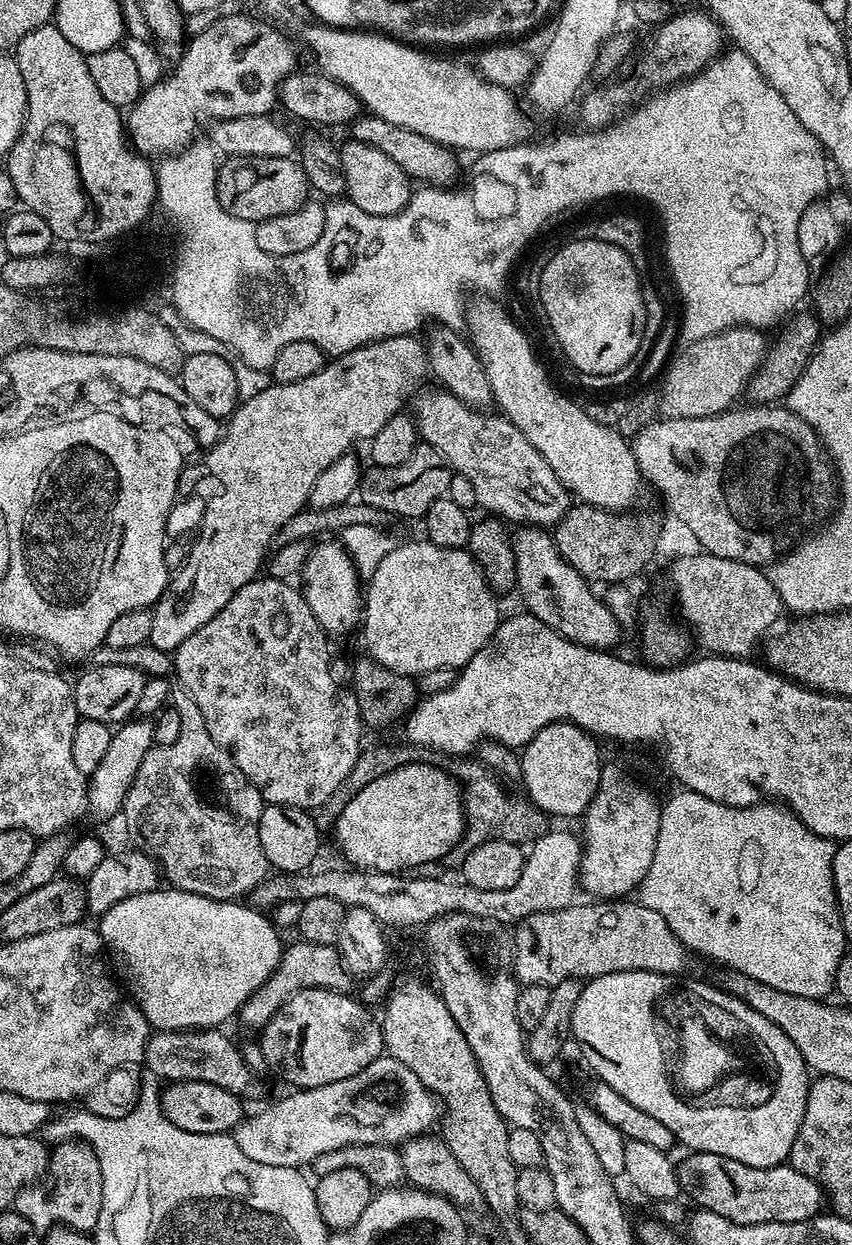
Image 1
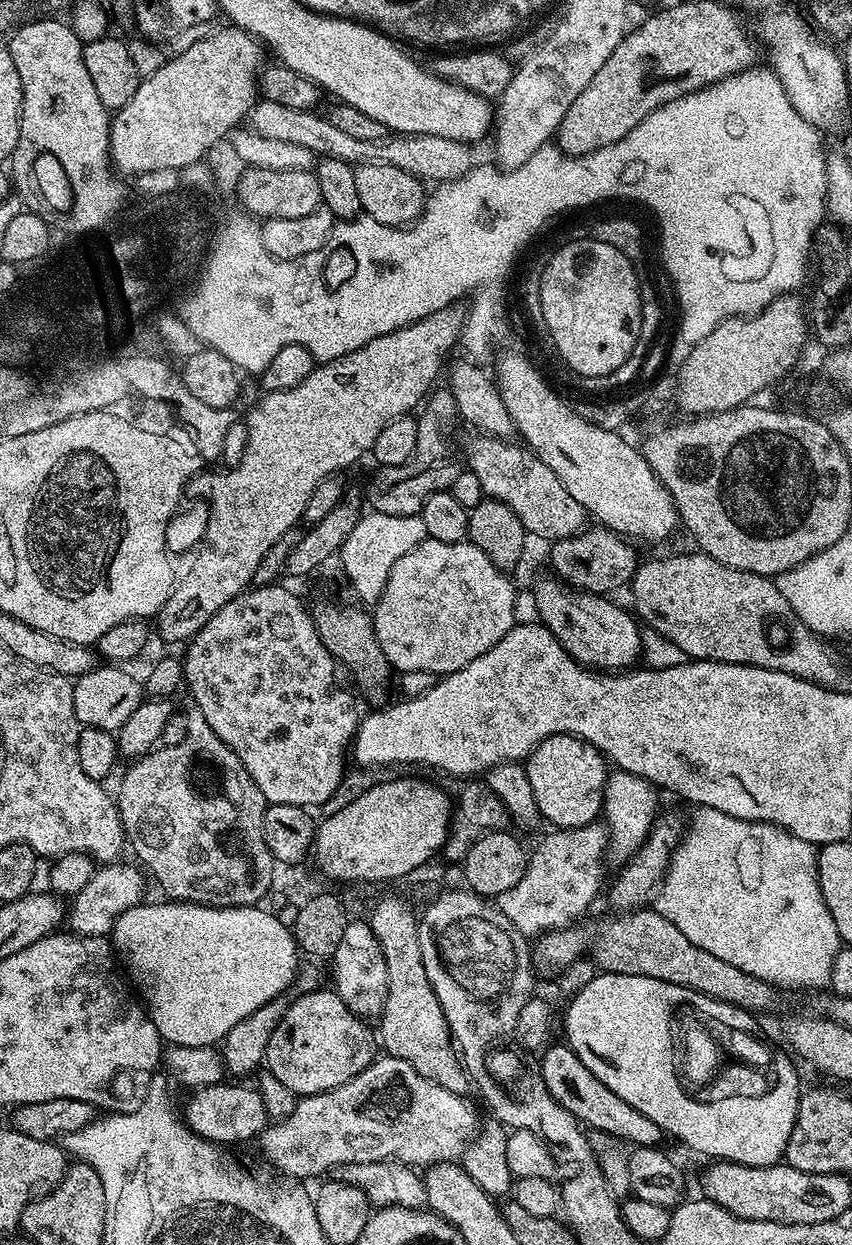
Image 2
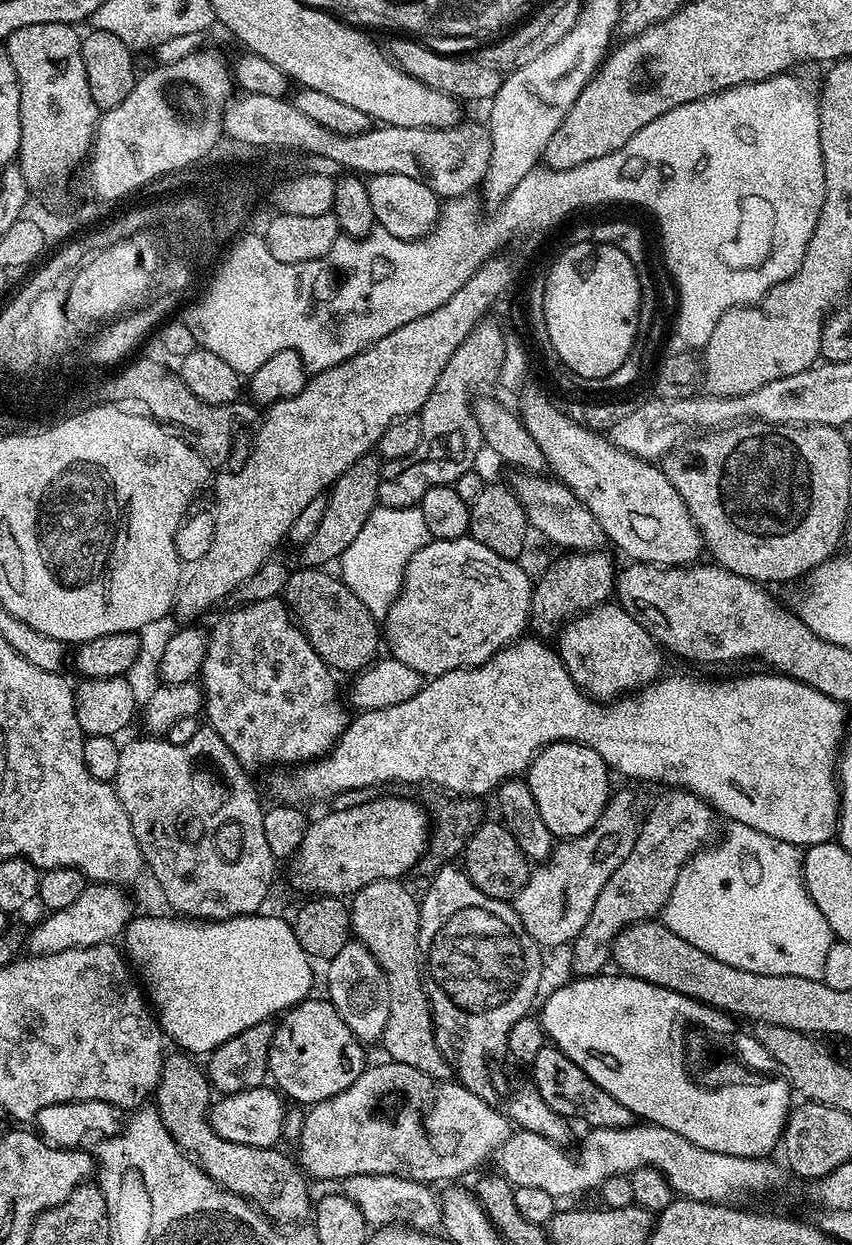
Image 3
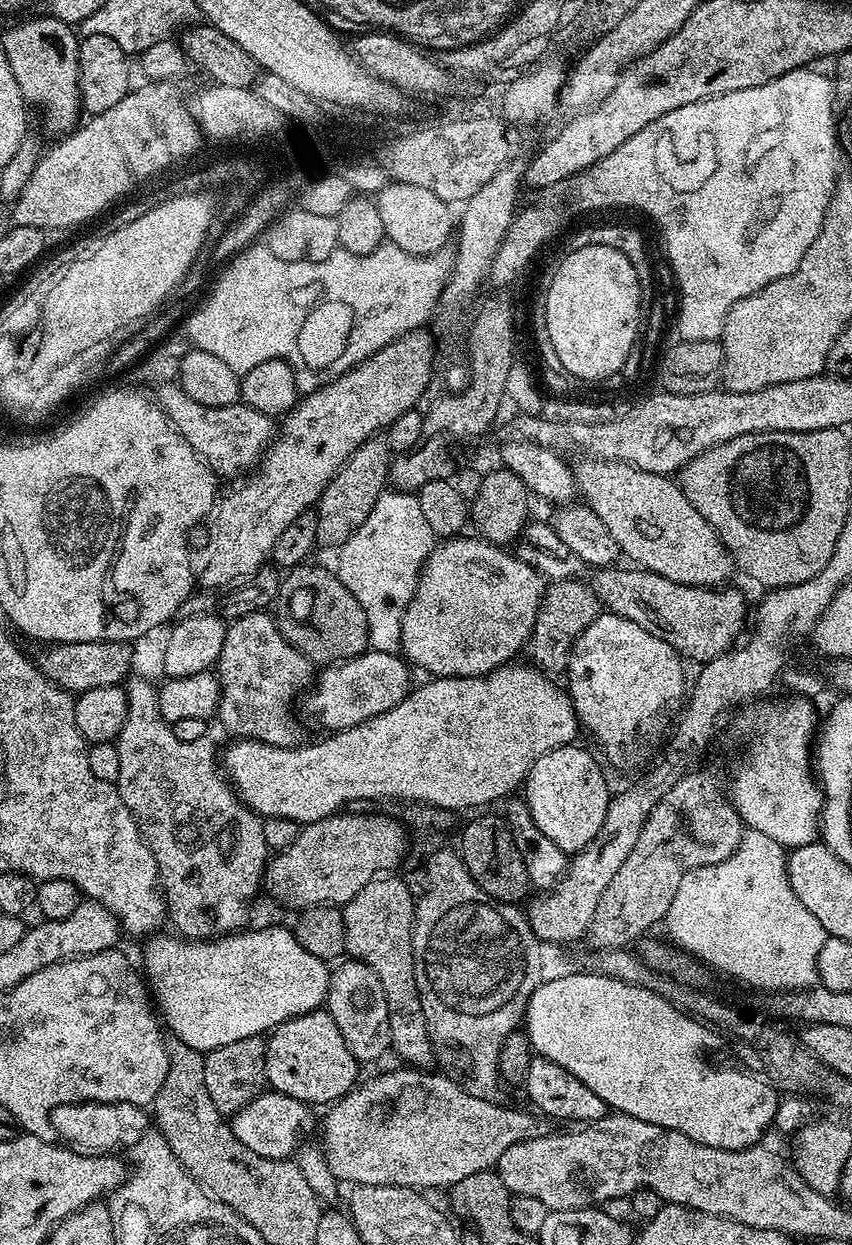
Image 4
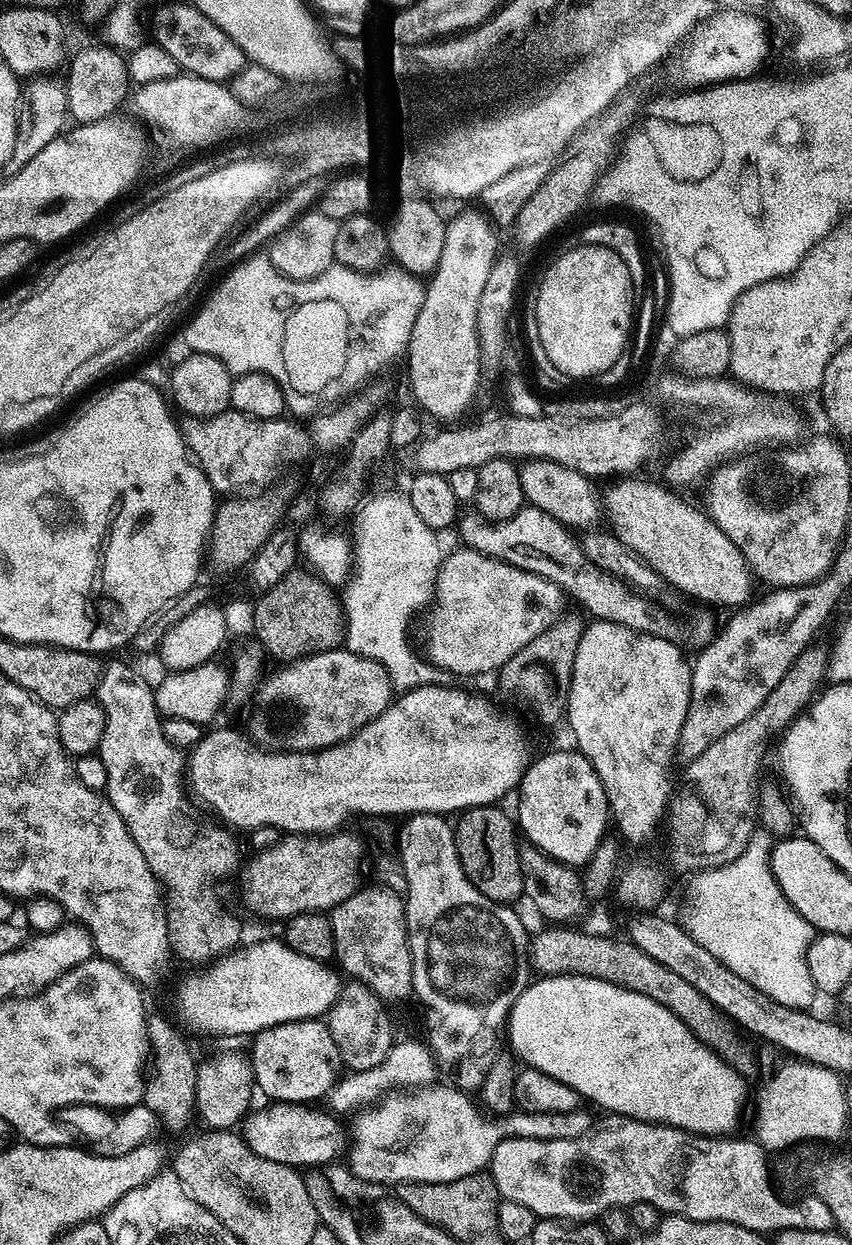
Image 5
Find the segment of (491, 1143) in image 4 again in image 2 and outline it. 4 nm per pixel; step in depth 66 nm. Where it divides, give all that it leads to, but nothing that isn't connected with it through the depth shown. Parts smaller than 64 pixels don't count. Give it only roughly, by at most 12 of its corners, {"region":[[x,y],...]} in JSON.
{"region":[[384,1054],[299,1097],[258,1145],[300,1182],[459,1161],[461,1093]]}

